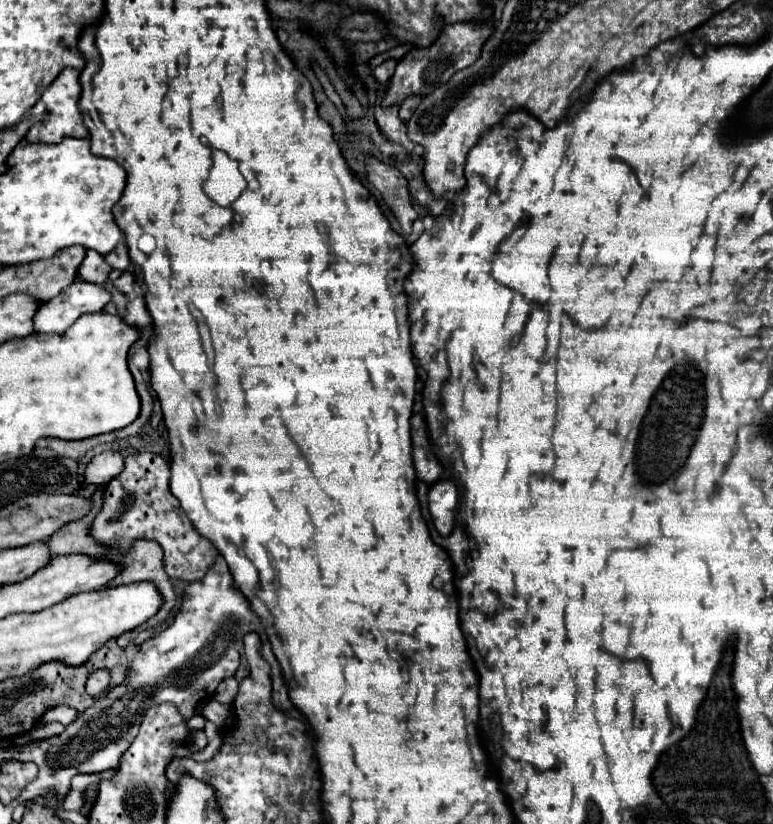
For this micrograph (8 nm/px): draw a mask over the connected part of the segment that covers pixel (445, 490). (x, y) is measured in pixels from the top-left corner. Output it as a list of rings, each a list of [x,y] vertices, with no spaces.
[[[440,479],[430,487],[430,493],[428,493],[430,515],[438,533],[444,537],[450,535],[454,529],[456,505],[458,505],[458,489],[454,481]]]

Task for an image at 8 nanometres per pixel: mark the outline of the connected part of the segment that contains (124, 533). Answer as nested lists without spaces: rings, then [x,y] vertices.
[[[154,453],[130,455],[124,461],[124,471],[114,477],[104,489],[104,503],[94,517],[92,537],[118,553],[126,553],[138,539],[156,541],[164,549],[164,567],[168,577],[182,581],[198,581],[206,575],[216,559],[216,551],[208,539],[196,533],[184,515],[178,499],[168,489],[170,465]]]

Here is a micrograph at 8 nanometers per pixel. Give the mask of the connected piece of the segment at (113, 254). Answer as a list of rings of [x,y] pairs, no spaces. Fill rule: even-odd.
[[[120,241],[110,253],[104,255],[104,261],[108,265],[112,265],[114,269],[120,269],[120,271],[126,271],[130,267],[130,259],[128,259],[128,249],[126,249],[126,243]]]

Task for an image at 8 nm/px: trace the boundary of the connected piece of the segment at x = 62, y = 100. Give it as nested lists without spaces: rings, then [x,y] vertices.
[[[64,69],[54,79],[54,83],[48,85],[46,93],[42,93],[42,99],[40,99],[40,101],[44,101],[48,115],[46,115],[44,121],[30,127],[24,141],[28,141],[28,143],[60,143],[64,139],[64,135],[70,135],[70,137],[76,137],[76,139],[86,137],[86,127],[82,123],[82,115],[80,115],[80,111],[76,107],[76,101],[80,97],[78,77],[80,77],[78,69]]]

